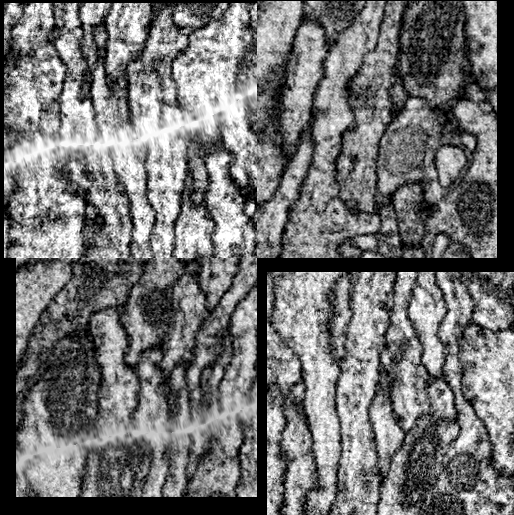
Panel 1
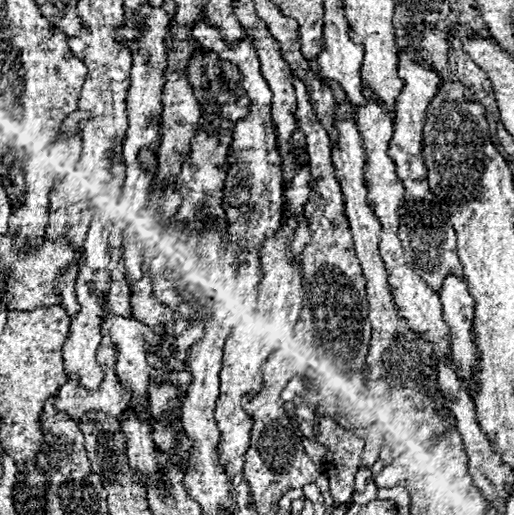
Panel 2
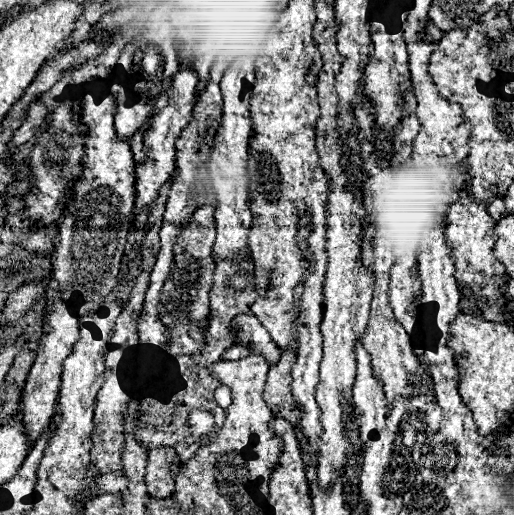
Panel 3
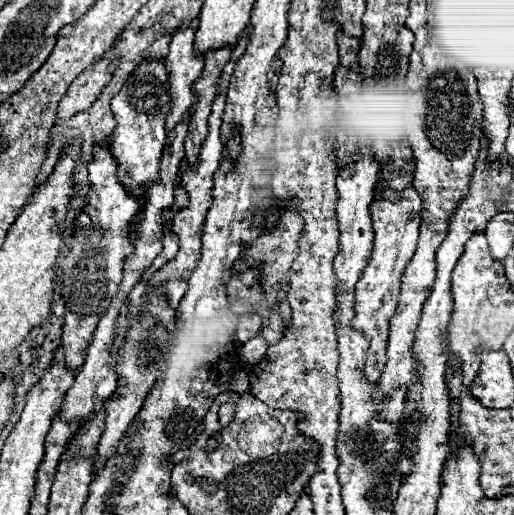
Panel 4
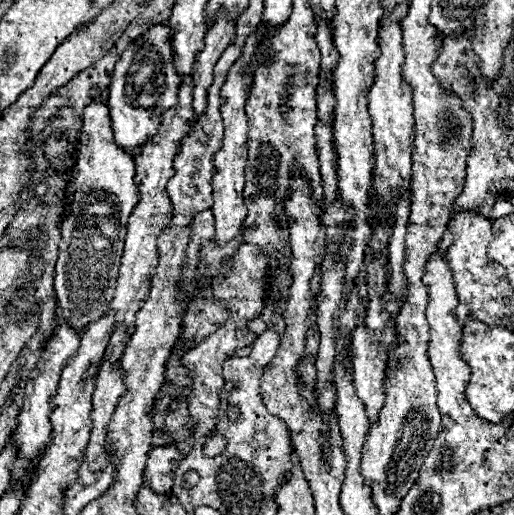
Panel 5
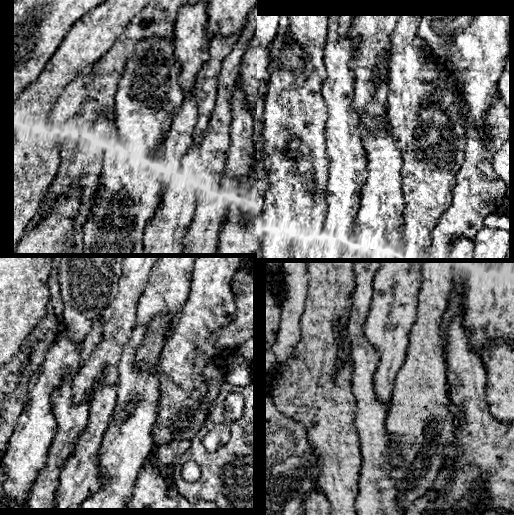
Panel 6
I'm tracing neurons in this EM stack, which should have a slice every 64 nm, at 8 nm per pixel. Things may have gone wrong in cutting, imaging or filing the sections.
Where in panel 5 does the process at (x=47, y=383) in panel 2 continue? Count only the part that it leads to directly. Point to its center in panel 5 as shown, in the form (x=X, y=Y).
(x=493, y=392)

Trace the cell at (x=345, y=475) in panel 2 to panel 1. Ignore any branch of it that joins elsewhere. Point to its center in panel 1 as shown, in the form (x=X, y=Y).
(x=410, y=210)

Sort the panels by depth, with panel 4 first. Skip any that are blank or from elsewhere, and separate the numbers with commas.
4, 6, 5, 3, 1, 2

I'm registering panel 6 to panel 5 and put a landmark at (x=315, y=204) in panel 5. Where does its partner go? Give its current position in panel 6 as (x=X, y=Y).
(x=301, y=221)

